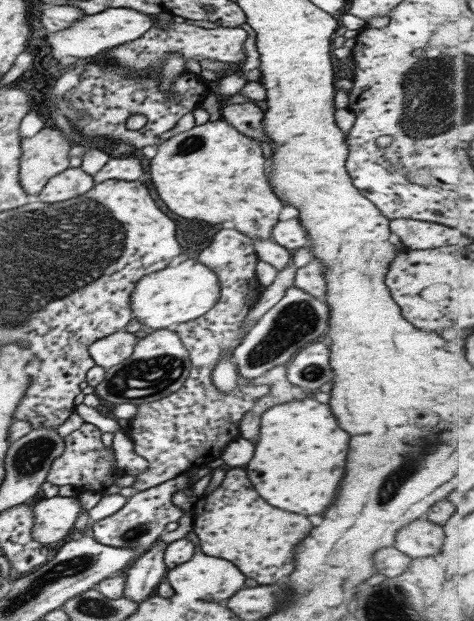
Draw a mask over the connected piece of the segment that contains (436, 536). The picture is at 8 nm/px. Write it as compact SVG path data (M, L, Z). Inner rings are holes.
M420 518L402 525L396 531L393 548L410 559L426 558L437 554L442 541L442 527L426 518Z

